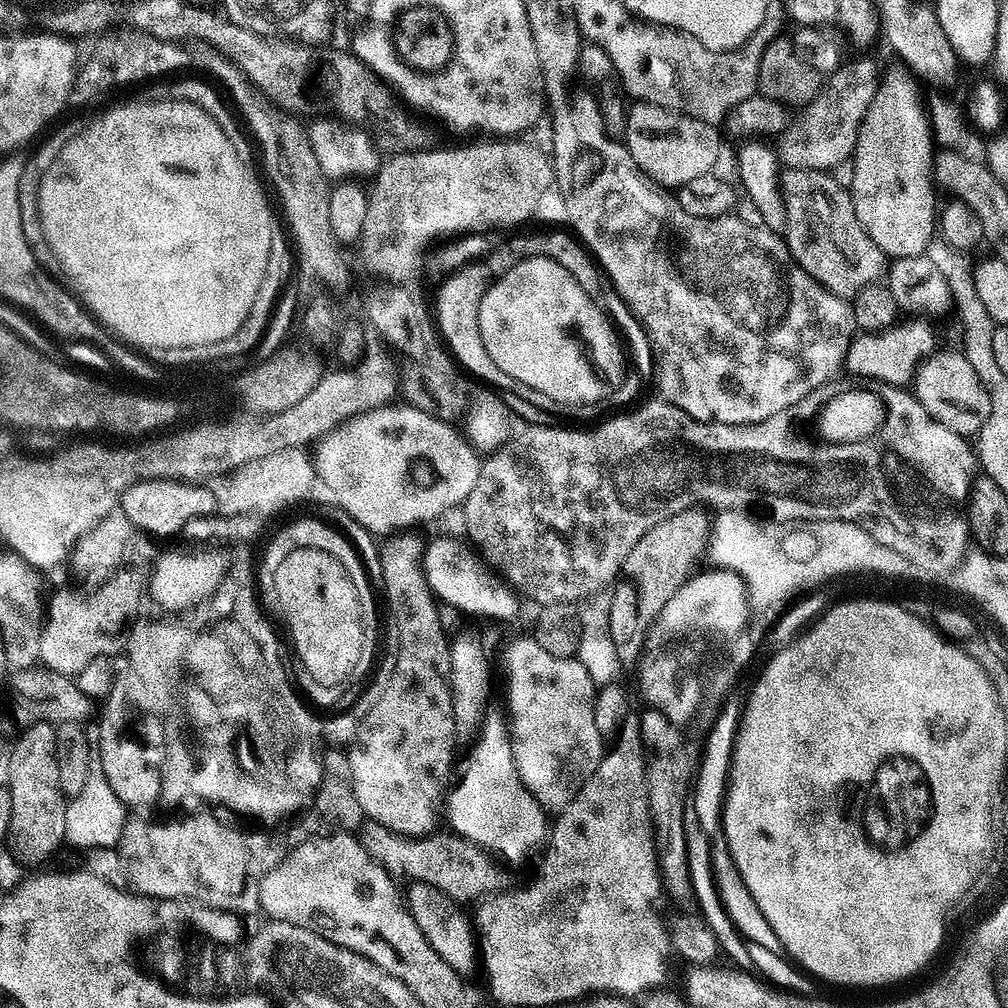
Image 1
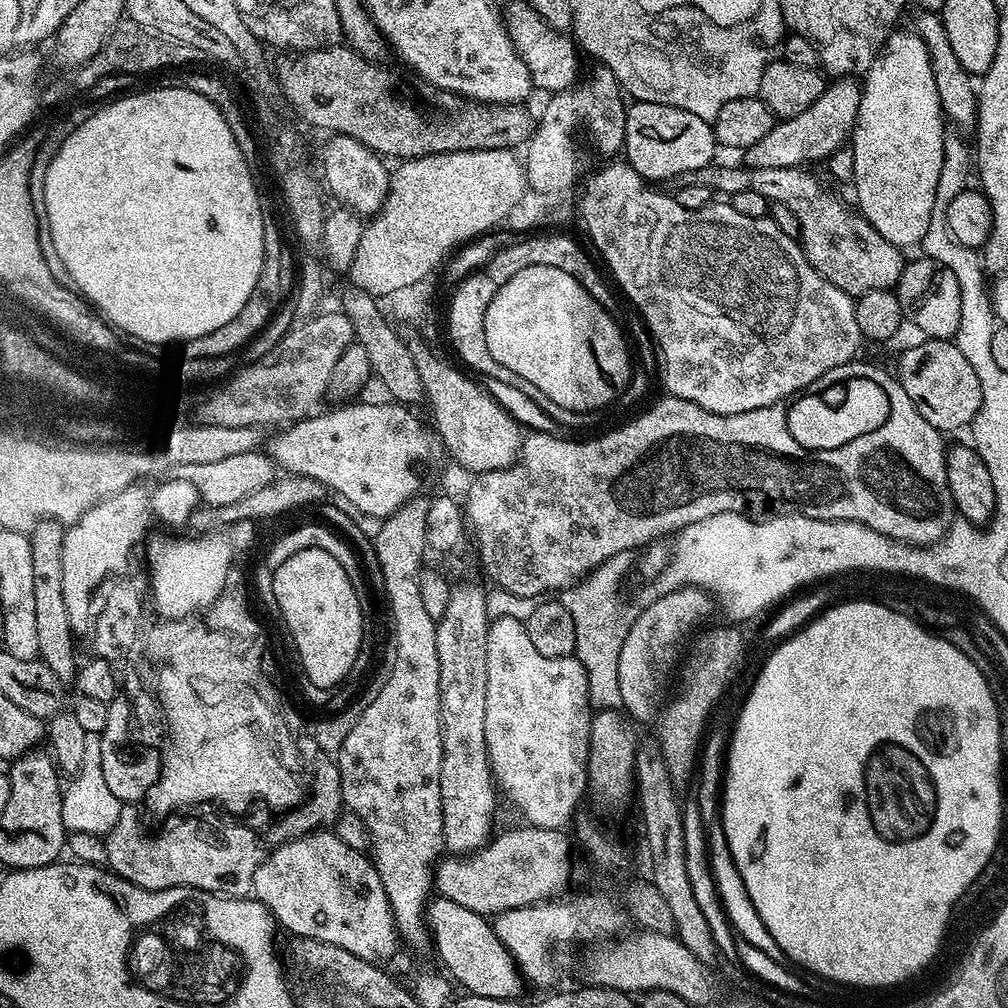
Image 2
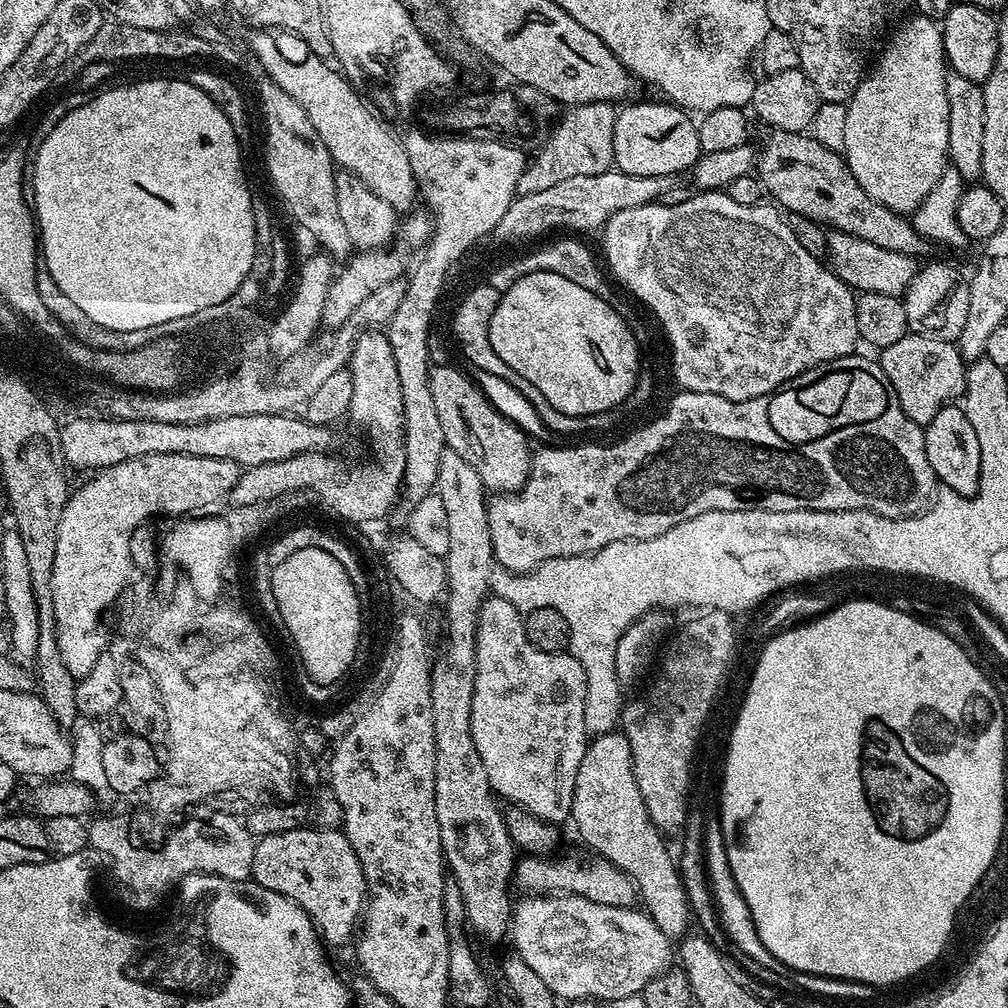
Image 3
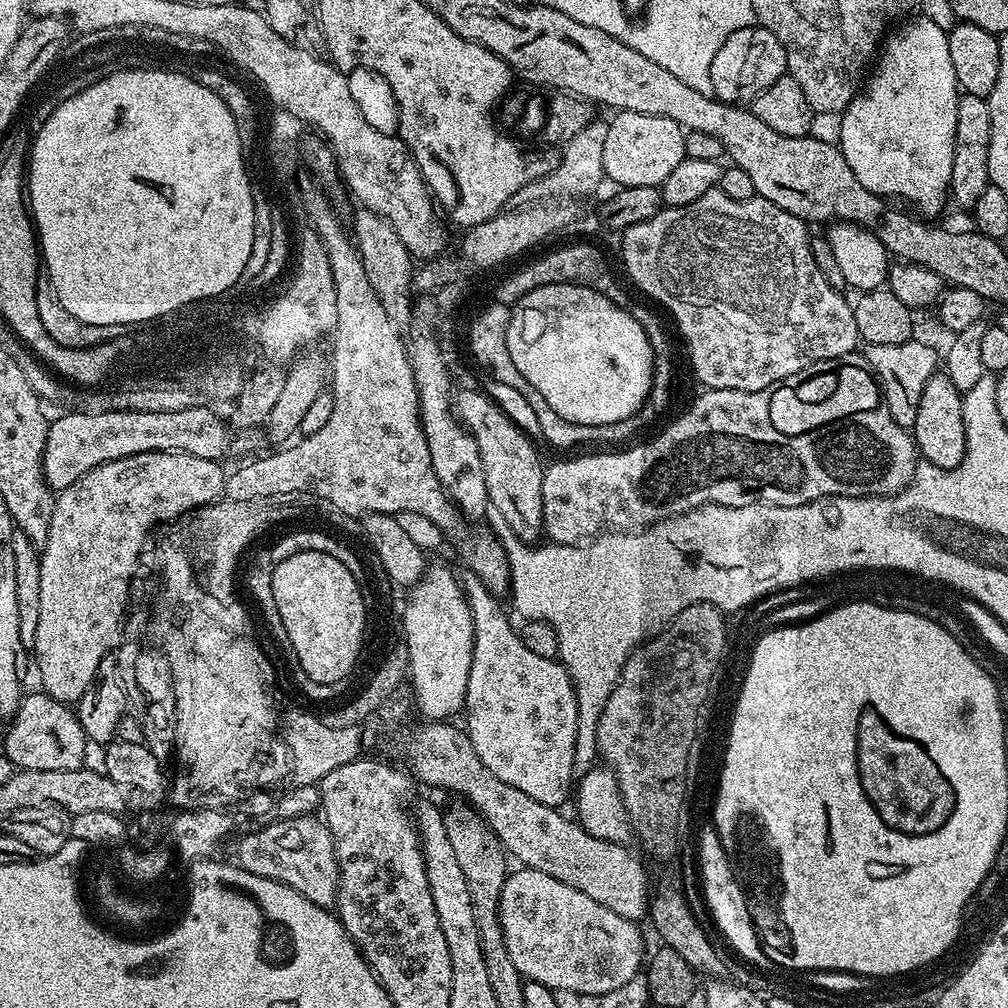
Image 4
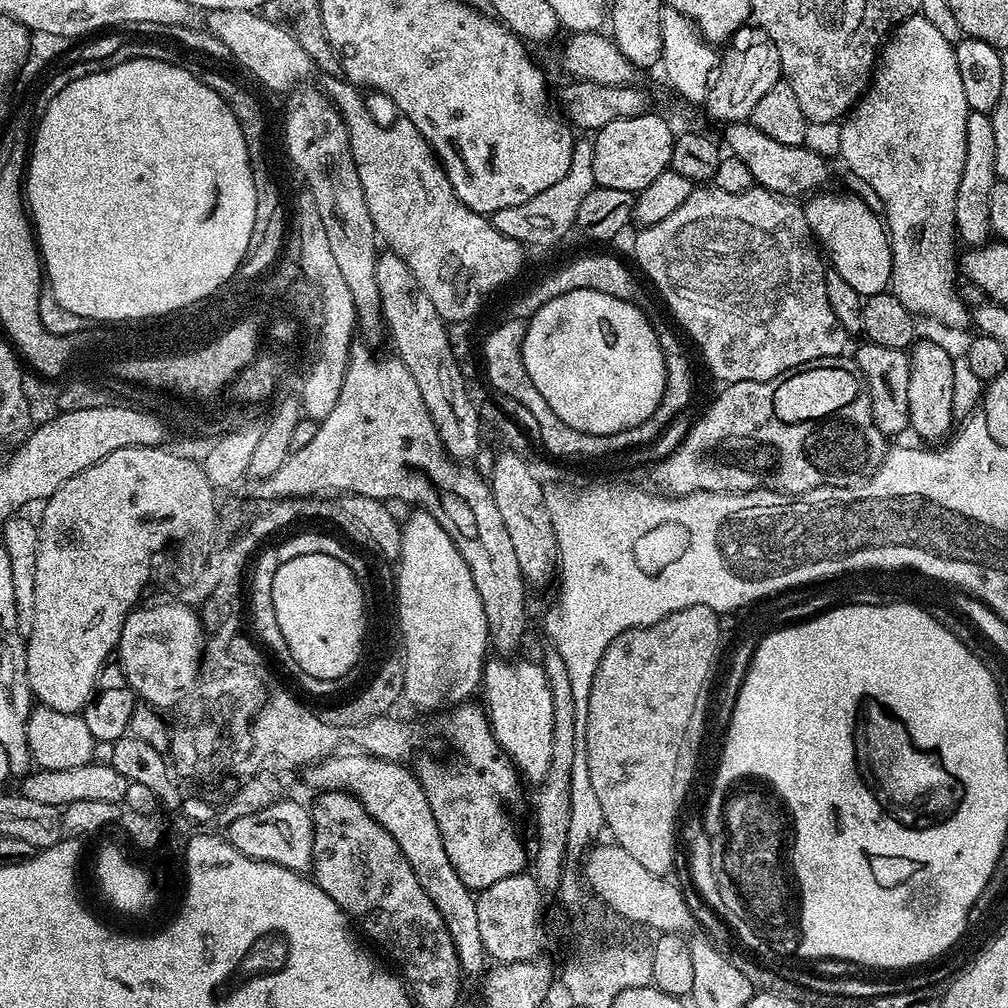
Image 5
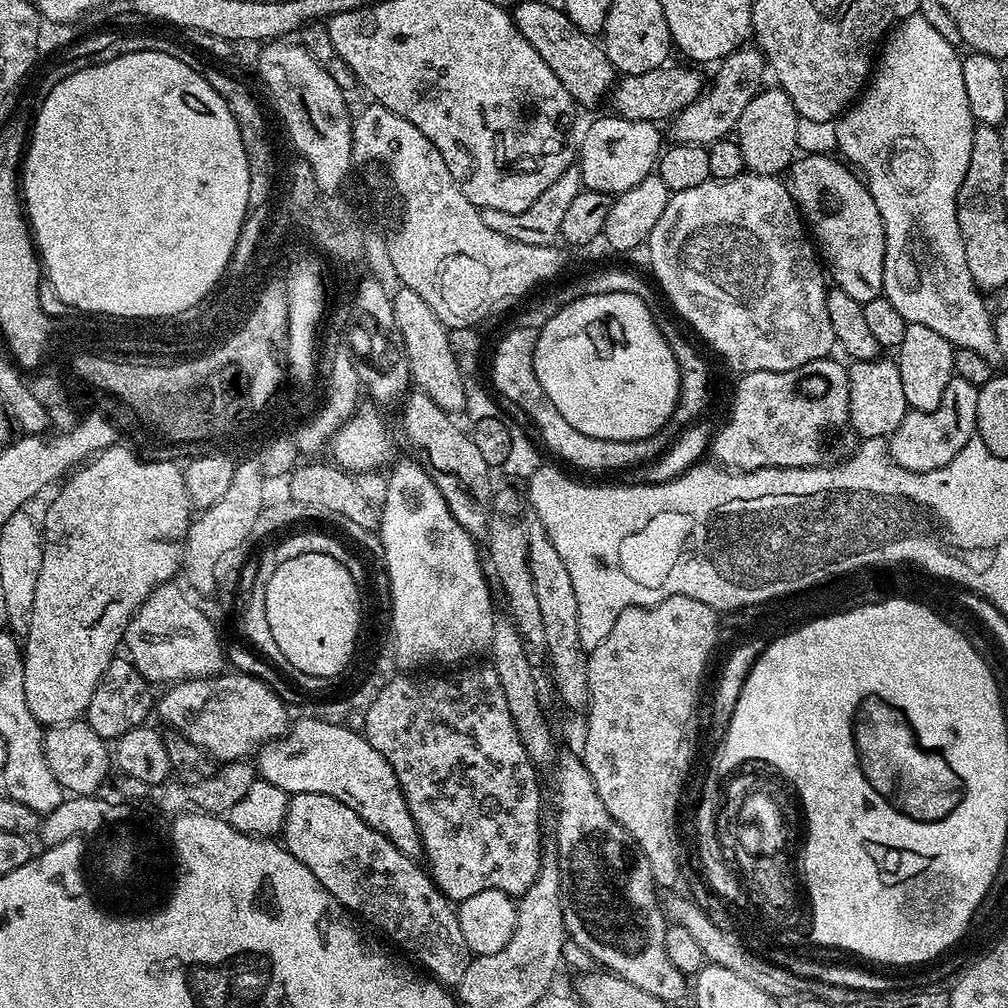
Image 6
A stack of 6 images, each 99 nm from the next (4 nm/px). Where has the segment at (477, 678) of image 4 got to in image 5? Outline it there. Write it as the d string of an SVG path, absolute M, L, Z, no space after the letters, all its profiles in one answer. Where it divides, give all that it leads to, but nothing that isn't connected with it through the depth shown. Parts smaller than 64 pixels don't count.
M508 658L489 659L484 665L481 675L481 691L484 692L484 708L491 722L491 730L495 740L509 760L515 765L520 774L528 781L538 784L544 780L549 770L551 747L553 745L554 710L553 698L550 695L549 683L546 682L543 667L532 660L518 658L516 662L510 662Z

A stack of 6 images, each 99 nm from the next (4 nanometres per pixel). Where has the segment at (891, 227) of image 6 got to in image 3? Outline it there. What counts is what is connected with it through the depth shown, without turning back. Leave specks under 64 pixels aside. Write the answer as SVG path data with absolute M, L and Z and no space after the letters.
M919 14L908 18L889 38L876 65L874 60L870 71L846 102L846 136L842 153L858 186L862 186L874 202L882 202L882 206L901 214L915 212L926 194L934 190L934 182L938 182L944 169L949 167L950 106L946 98L946 78L950 69L944 59L944 33L941 25L930 18Z

